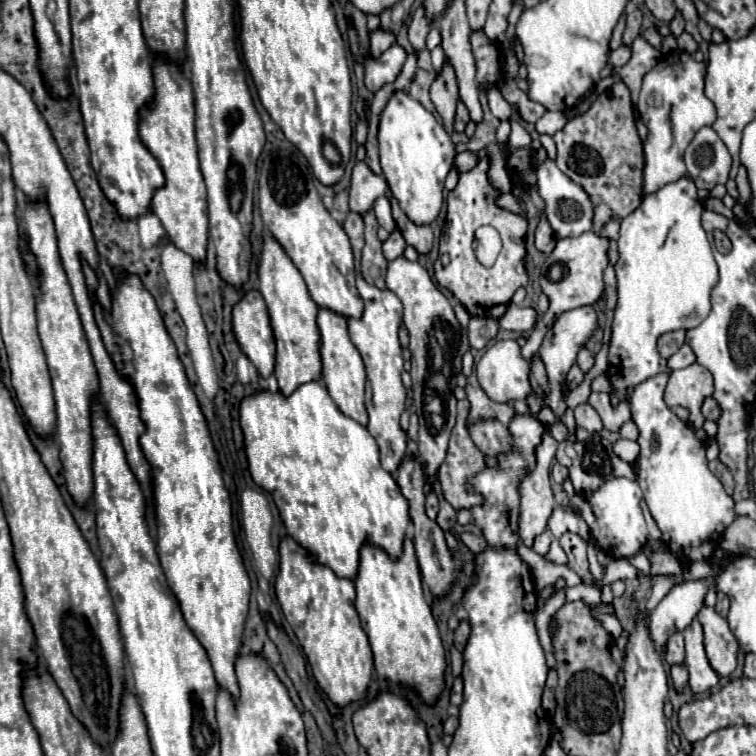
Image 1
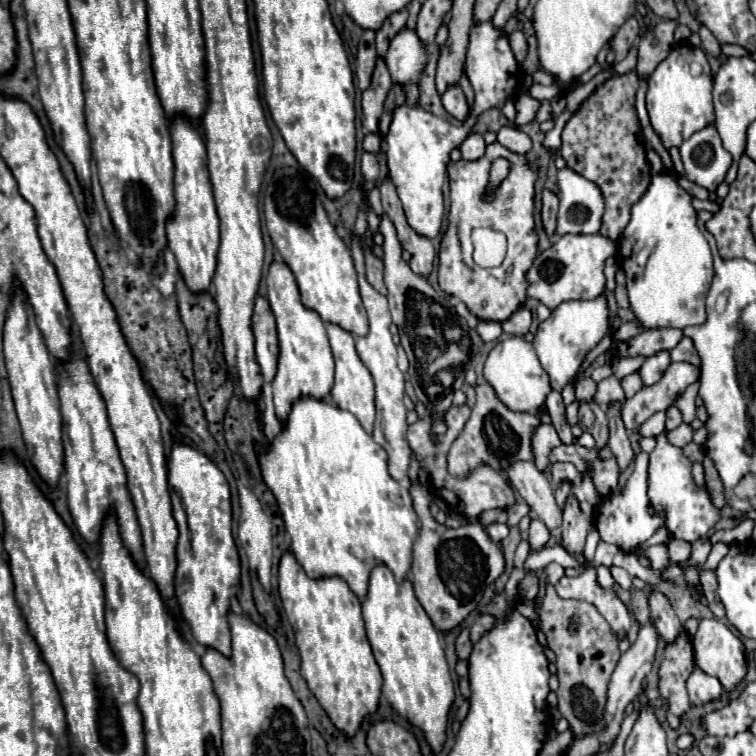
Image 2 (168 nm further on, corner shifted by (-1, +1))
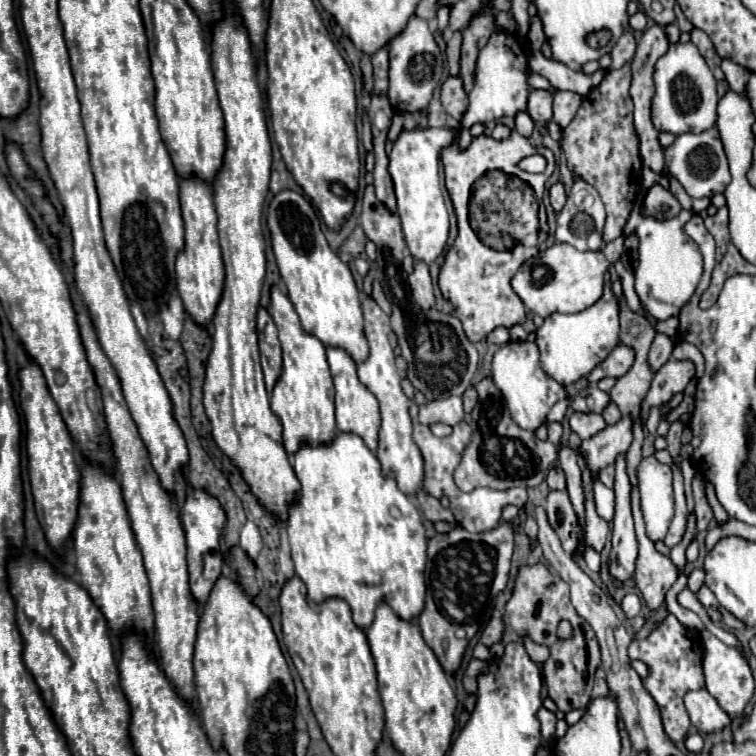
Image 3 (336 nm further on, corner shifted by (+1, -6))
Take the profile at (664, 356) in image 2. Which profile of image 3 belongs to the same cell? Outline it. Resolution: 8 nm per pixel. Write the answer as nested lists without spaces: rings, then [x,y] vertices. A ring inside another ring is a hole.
[[[660,333],[654,337],[654,343],[652,343],[650,353],[648,353],[648,365],[654,373],[670,359],[672,349],[674,349],[674,343],[670,341],[670,337],[660,335]]]

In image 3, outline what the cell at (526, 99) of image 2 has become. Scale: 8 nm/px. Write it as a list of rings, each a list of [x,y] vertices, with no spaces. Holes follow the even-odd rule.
[[[532,91],[528,97],[526,113],[534,123],[546,123],[552,119],[552,93],[550,91]]]

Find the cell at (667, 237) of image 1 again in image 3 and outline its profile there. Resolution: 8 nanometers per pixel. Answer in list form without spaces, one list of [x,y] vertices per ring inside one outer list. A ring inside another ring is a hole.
[[[636,203],[624,229],[624,237],[630,237],[632,233],[638,237],[638,265],[634,269],[634,289],[642,301],[644,311],[656,321],[678,317],[682,305],[690,301],[702,277],[702,253],[684,231],[684,225],[690,217],[690,211],[680,211],[678,217],[658,221],[654,217],[646,217],[642,213],[642,207],[638,207]]]

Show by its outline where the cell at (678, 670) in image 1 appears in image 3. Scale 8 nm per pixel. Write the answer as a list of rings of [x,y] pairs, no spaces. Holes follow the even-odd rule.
[[[668,615],[668,619],[652,635],[640,641],[632,641],[628,647],[628,655],[631,660],[644,661],[648,665],[648,677],[644,681],[644,687],[654,697],[660,709],[666,735],[672,741],[682,741],[690,727],[690,717],[686,713],[682,697],[686,691],[704,687],[700,633],[686,629],[684,625],[678,623],[674,615]]]

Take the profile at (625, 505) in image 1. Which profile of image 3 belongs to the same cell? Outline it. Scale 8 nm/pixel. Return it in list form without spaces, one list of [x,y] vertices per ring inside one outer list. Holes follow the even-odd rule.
[[[654,455],[640,461],[636,469],[640,509],[646,523],[646,535],[650,541],[662,541],[668,525],[674,517],[674,493],[672,493],[672,471],[662,465]]]

